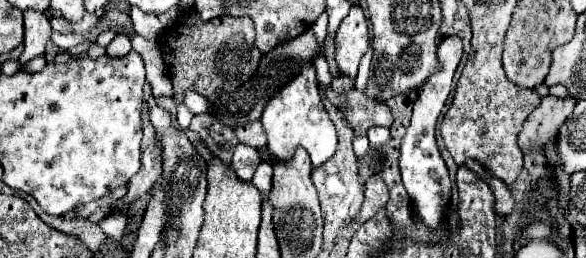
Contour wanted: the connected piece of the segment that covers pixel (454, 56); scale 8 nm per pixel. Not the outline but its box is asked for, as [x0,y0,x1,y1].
[401,36,463,230]

